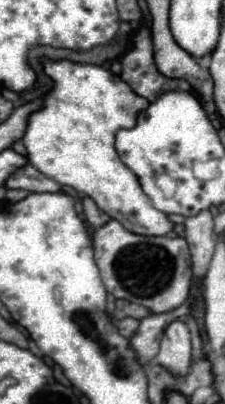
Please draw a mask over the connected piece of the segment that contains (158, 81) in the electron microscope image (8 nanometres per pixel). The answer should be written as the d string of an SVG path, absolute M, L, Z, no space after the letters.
M148 29L138 31L134 47L120 59L120 63L122 63L122 79L132 87L132 91L146 97L150 103L168 91L192 91L184 79L174 81L156 71L152 59L152 39Z

